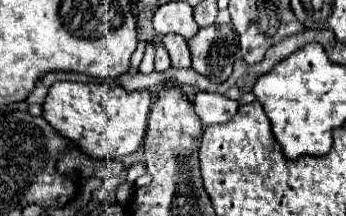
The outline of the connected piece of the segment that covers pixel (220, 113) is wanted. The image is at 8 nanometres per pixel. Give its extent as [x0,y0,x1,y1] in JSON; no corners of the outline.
[194,93,238,125]

